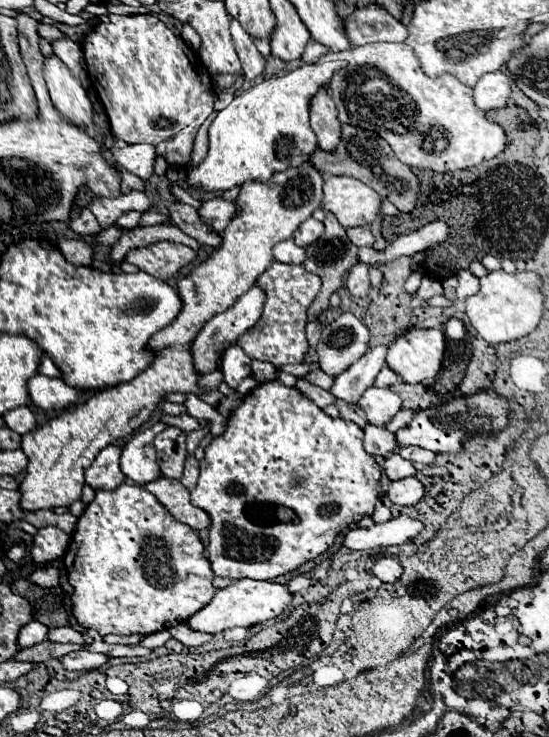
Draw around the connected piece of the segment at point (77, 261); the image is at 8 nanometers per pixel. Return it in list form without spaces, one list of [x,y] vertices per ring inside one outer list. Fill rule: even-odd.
[[[59,239],[59,245],[61,253],[65,255],[65,259],[73,265],[91,265],[93,261],[93,247],[85,241],[79,241],[79,239]]]

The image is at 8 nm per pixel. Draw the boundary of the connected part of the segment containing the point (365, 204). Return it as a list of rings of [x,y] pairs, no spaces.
[[[327,177],[323,183],[323,203],[321,207],[337,217],[337,221],[347,229],[347,227],[357,227],[357,225],[369,225],[373,219],[379,215],[379,205],[381,197],[373,193],[365,183],[353,179],[353,177]]]

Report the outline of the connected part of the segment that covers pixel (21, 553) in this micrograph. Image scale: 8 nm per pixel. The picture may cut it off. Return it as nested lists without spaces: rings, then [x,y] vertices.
[[[17,541],[17,543],[13,543],[13,545],[9,547],[9,551],[7,551],[7,557],[9,557],[11,561],[19,563],[19,561],[25,557],[25,553],[27,553],[27,547],[25,547],[25,543],[23,543],[23,541]]]

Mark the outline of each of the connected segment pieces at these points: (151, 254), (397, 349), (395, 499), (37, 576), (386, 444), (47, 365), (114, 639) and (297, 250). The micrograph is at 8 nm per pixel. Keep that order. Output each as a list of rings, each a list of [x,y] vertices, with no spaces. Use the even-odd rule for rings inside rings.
[[[161,241],[143,249],[133,249],[125,257],[125,261],[137,265],[141,271],[163,281],[171,279],[191,259],[195,259],[195,251],[191,247],[169,241]]]
[[[411,327],[389,345],[387,367],[395,371],[403,383],[425,383],[439,373],[443,351],[443,331]]]
[[[405,477],[405,479],[397,479],[389,485],[387,497],[395,505],[415,505],[417,501],[421,501],[423,493],[425,493],[425,489],[417,481],[417,477]]]
[[[45,567],[45,569],[37,569],[31,577],[31,583],[43,587],[43,589],[53,589],[59,583],[59,571],[55,567]]]
[[[367,425],[363,429],[365,433],[365,451],[371,455],[381,455],[387,457],[389,453],[395,451],[397,443],[395,443],[395,435],[385,431],[383,427],[375,427],[375,425]]]
[[[47,355],[39,357],[39,373],[47,377],[59,377],[59,369],[53,365],[53,361]]]
[[[109,634],[103,637],[103,641],[107,641],[108,644],[117,644],[117,645],[135,645],[143,639],[141,635],[128,635],[120,636],[115,634]]]
[[[287,239],[273,247],[273,257],[275,257],[275,261],[281,261],[281,263],[301,265],[305,261],[305,249],[295,245],[291,239]]]

